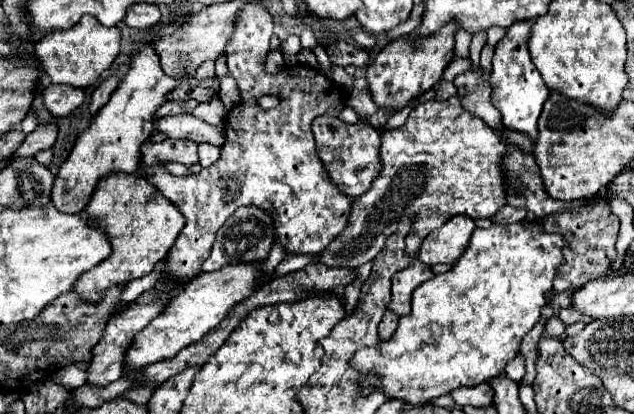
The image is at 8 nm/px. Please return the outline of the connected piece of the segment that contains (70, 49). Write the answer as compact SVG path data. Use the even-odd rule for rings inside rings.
M81 17L73 29L53 31L35 43L35 55L41 61L51 83L65 83L77 89L93 85L119 55L121 33L117 27L105 27L95 17Z

